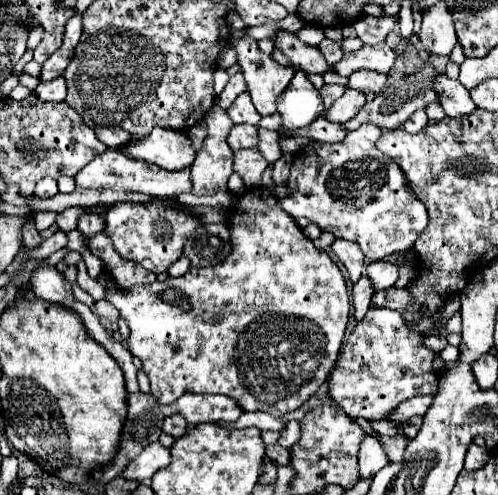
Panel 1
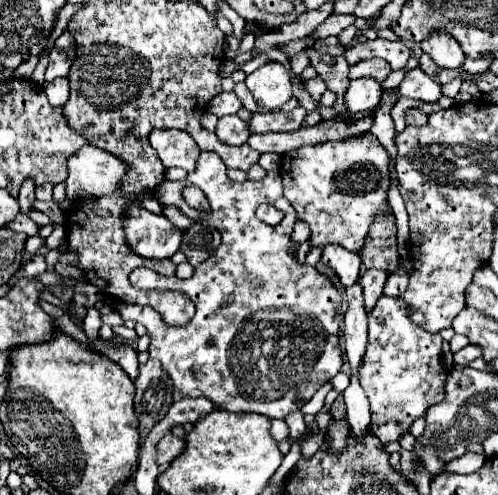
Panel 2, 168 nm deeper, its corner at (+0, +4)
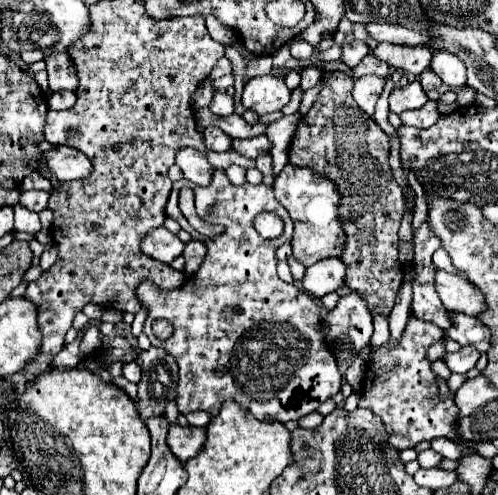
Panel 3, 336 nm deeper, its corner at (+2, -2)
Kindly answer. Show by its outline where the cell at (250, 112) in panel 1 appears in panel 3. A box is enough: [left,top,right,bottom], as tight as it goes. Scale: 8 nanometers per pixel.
[210,92,234,116]

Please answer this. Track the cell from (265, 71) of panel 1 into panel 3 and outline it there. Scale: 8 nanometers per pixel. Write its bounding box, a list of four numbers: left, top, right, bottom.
[242,74,290,116]

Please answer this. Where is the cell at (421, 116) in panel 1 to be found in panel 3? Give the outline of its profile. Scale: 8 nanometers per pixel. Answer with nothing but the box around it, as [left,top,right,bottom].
[400,100,440,128]

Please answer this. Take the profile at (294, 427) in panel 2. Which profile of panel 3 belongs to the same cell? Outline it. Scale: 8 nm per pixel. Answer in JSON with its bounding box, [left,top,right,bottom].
[299,411,324,429]

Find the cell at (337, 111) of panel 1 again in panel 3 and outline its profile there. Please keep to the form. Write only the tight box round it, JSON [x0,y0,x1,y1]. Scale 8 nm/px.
[352,76,384,116]

